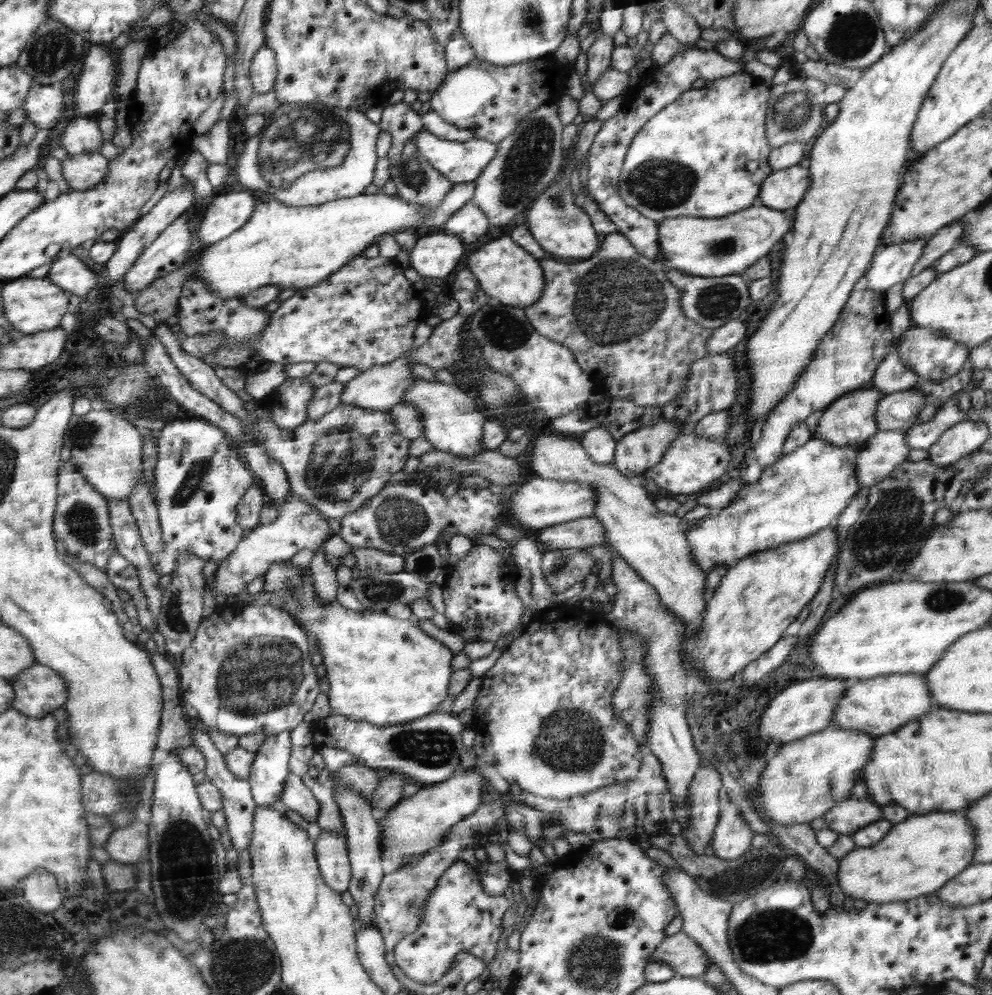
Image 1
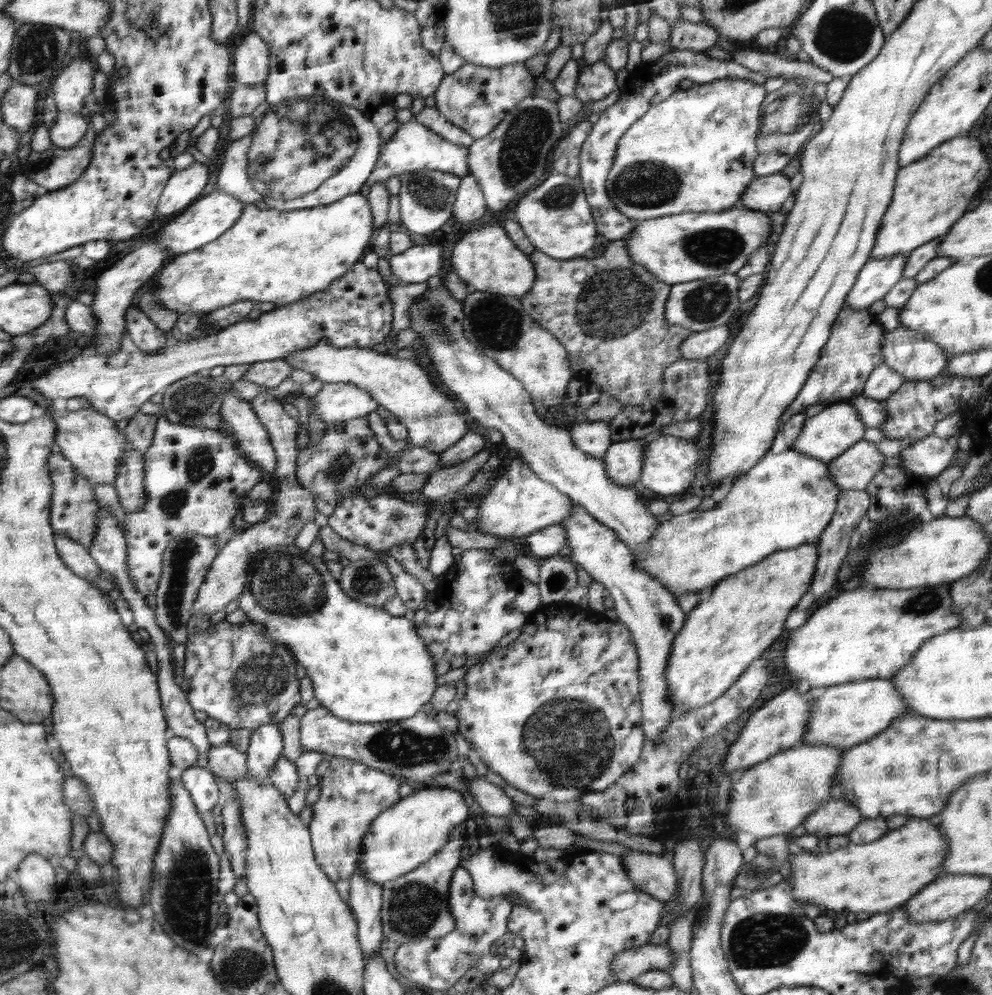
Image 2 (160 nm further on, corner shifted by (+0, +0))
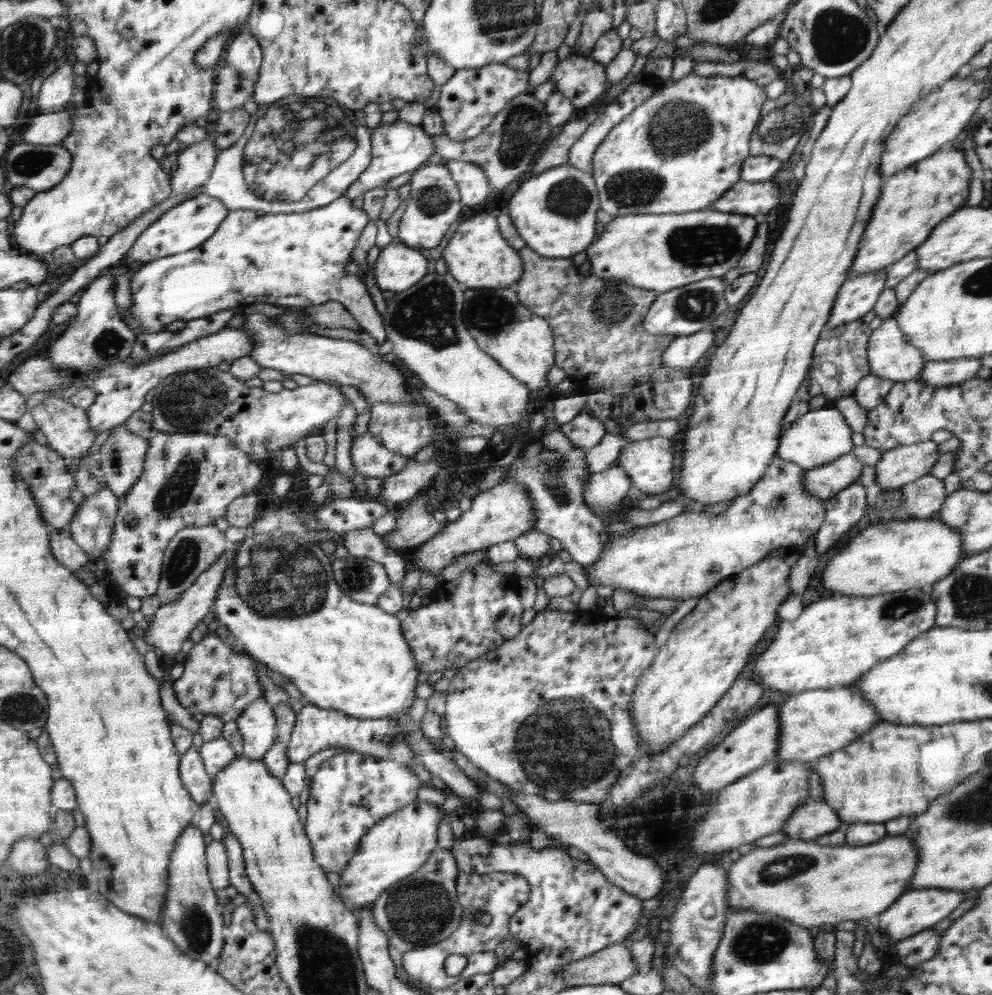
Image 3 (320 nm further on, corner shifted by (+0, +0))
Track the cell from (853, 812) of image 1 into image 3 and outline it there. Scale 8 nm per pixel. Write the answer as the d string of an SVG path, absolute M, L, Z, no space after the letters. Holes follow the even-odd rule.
M808 798L788 817L781 831L790 839L814 841L817 836L830 834L844 826L831 806L823 800Z

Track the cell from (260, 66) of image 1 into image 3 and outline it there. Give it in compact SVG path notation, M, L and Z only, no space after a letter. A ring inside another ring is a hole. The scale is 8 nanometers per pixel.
M246 30L230 42L222 60L227 61L241 77L255 82L259 78L262 58L259 40Z

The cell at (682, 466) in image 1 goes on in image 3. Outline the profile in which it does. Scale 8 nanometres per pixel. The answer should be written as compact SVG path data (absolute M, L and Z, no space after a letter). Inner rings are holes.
M657 436L632 441L622 448L617 464L626 471L634 488L648 496L659 495L672 488L674 449L670 438Z

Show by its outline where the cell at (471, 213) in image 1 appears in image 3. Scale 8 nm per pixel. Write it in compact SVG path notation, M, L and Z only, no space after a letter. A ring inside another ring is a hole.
M449 160L446 166L458 183L464 206L478 206L492 195L488 177L478 165L465 160Z

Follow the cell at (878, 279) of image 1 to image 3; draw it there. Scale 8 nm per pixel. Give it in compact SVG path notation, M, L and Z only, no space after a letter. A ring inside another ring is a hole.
M888 267L847 279L837 292L825 328L836 328L847 322L862 319L868 314L882 291L886 289L887 270Z

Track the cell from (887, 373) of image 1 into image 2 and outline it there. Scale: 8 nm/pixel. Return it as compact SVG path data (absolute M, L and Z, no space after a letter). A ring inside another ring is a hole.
M885 362L880 363L866 380L862 394L866 398L885 401L906 381L905 376L894 372Z

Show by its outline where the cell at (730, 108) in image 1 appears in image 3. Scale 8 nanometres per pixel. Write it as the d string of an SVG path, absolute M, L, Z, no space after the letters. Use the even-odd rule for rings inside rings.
M691 71L673 84L664 84L661 90L654 91L648 100L645 100L640 106L634 107L634 110L631 110L626 118L616 123L604 138L604 142L598 146L598 150L594 152L591 174L594 176L595 186L600 193L603 210L615 218L637 214L680 214L702 210L714 205L724 193L730 191L732 186L742 180L742 164L749 157L750 138L754 132L754 127L766 116L764 104L768 99L762 86L758 86L752 80L743 77L698 76Z

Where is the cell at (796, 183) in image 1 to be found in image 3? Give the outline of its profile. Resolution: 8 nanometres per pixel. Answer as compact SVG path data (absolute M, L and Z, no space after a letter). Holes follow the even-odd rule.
M772 179L762 182L738 181L710 210L763 217L779 204L779 188Z

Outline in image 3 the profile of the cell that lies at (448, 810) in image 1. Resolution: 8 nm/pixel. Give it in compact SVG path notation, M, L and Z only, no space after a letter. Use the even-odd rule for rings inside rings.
M417 800L384 817L363 837L358 852L340 873L337 896L348 898L352 906L371 904L392 885L418 872L437 848L436 830L440 820L442 813L438 812L438 805Z

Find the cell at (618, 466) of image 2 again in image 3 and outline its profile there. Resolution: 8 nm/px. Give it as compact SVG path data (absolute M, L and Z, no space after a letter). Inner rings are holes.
M616 460L608 470L590 475L590 484L583 492L586 507L600 514L602 509L621 503L632 486L626 471Z

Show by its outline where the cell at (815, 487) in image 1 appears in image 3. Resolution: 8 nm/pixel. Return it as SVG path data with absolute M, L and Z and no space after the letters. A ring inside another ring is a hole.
M776 455L763 478L760 478L756 486L748 491L748 495L736 498L721 515L710 515L704 511L687 511L658 524L635 528L627 536L614 535L610 544L604 548L604 554L599 557L599 561L587 566L586 576L589 585L596 587L603 584L614 589L631 590L642 596L684 601L695 596L701 597L726 577L755 565L776 549L803 547L816 536L818 529L826 520L826 501L822 501L822 498L810 497L808 491L804 489L806 473L802 466L794 462L786 462Z

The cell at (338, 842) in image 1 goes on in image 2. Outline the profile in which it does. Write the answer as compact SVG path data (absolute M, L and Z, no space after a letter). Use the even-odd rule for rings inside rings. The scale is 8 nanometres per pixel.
M332 757L329 762L326 772L318 776L320 796L318 801L311 806L313 817L309 825L311 826L312 846L315 846L319 865L323 867L329 879L338 881L349 879L355 872L361 854L363 837L366 836L375 818L400 800L400 794L398 794L400 777L344 757Z

